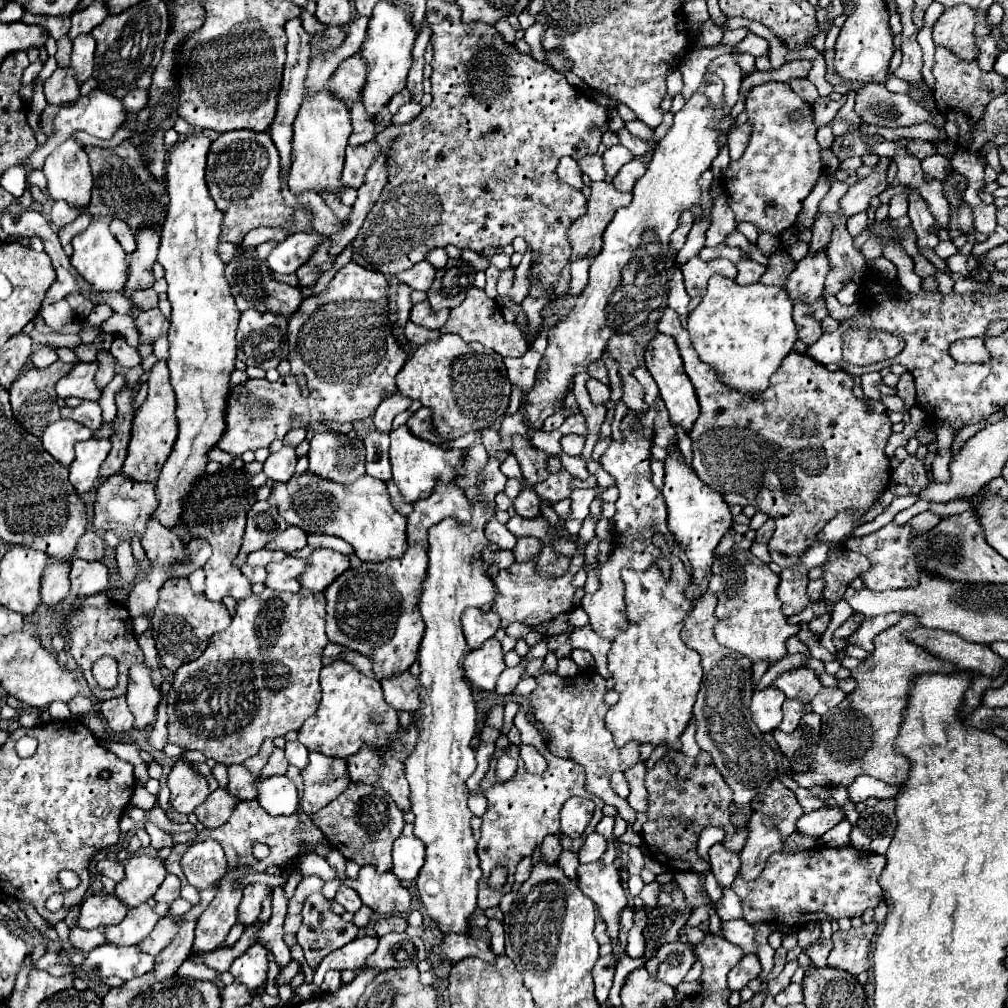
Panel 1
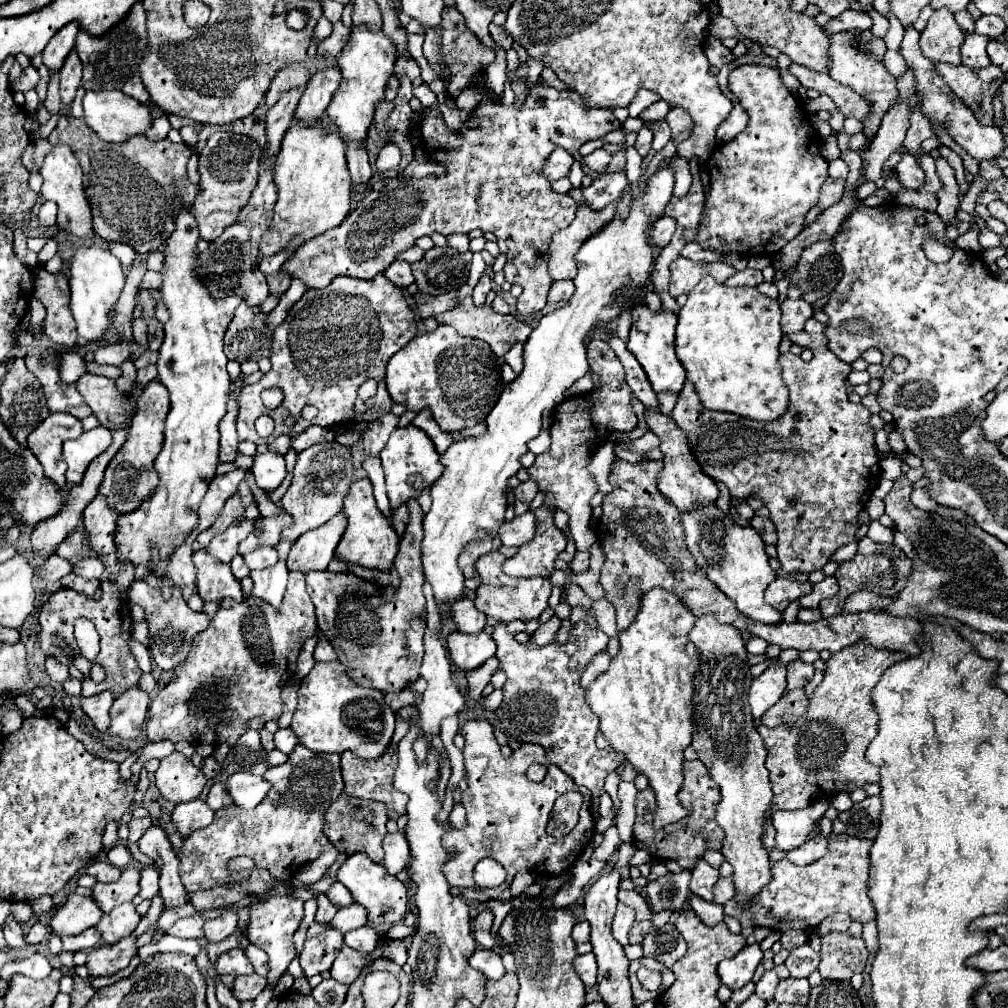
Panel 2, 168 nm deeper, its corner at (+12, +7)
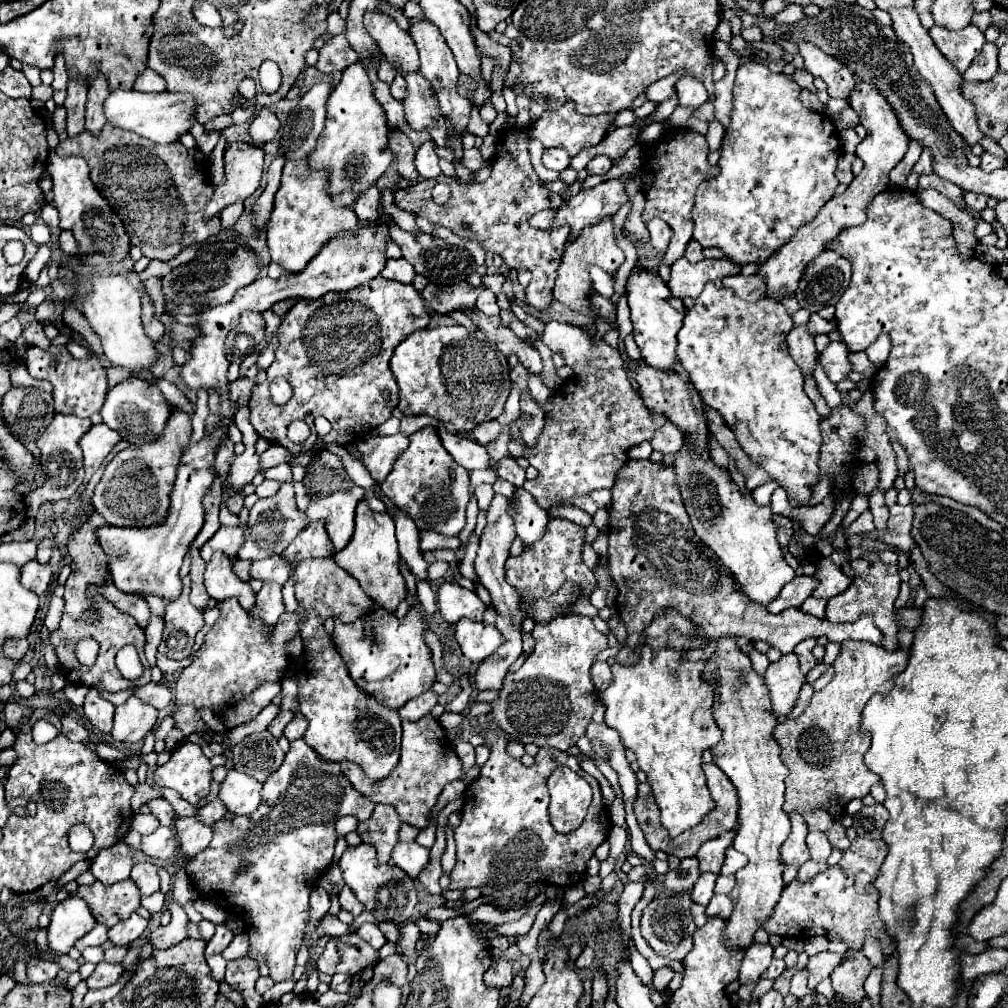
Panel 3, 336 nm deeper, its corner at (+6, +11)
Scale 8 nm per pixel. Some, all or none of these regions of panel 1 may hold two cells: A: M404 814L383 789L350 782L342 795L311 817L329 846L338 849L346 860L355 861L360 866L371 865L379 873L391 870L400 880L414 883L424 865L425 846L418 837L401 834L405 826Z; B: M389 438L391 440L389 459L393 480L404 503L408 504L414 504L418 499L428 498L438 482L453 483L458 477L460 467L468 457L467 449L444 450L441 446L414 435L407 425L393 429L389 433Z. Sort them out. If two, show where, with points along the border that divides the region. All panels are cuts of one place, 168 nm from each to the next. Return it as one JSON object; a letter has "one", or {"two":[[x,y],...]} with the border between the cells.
{"A":{"two":[[400,833],[392,844],[391,870]]},"B":"one"}

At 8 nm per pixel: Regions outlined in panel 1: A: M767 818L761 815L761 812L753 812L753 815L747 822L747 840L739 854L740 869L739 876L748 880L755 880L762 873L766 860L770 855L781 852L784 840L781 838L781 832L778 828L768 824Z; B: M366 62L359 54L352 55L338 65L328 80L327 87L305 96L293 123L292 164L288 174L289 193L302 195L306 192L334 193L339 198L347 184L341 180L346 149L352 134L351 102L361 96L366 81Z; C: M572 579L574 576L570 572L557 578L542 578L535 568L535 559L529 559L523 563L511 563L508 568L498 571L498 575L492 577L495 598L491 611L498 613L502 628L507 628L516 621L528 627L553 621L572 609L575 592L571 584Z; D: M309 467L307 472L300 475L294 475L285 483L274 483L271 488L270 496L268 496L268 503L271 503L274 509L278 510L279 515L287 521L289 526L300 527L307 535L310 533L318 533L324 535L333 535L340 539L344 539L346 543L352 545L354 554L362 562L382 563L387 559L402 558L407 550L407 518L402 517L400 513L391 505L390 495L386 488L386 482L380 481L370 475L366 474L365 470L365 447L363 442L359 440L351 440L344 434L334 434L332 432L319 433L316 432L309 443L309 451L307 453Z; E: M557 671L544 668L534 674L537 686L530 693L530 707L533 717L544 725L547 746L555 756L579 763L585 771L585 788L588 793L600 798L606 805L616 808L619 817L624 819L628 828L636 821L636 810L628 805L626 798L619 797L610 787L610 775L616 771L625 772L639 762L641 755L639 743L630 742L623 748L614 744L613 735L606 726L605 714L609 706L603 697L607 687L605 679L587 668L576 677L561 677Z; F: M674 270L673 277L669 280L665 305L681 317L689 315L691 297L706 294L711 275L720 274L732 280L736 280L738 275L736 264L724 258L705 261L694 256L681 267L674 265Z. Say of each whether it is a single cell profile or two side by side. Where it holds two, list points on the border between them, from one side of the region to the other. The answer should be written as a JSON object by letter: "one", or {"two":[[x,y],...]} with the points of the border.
{"A":"one","B":{"two":[[325,87],[331,94],[340,98],[348,106]]},"C":"one","D":{"two":[[307,472],[342,484],[351,483],[365,474]]},"E":"one","F":{"two":[[681,267],[683,285],[690,297]]}}

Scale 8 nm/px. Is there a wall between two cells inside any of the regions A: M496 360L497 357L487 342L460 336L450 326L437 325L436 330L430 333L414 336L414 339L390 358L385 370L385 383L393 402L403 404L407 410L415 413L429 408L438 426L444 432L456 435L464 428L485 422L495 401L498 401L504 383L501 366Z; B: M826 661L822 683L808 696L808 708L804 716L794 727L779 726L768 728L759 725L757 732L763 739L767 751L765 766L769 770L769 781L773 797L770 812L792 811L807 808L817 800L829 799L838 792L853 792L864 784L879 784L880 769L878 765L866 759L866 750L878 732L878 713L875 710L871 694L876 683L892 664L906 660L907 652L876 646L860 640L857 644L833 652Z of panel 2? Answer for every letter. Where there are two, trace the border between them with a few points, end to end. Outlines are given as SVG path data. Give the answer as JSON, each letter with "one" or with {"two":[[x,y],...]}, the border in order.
{"A":"one","B":"one"}

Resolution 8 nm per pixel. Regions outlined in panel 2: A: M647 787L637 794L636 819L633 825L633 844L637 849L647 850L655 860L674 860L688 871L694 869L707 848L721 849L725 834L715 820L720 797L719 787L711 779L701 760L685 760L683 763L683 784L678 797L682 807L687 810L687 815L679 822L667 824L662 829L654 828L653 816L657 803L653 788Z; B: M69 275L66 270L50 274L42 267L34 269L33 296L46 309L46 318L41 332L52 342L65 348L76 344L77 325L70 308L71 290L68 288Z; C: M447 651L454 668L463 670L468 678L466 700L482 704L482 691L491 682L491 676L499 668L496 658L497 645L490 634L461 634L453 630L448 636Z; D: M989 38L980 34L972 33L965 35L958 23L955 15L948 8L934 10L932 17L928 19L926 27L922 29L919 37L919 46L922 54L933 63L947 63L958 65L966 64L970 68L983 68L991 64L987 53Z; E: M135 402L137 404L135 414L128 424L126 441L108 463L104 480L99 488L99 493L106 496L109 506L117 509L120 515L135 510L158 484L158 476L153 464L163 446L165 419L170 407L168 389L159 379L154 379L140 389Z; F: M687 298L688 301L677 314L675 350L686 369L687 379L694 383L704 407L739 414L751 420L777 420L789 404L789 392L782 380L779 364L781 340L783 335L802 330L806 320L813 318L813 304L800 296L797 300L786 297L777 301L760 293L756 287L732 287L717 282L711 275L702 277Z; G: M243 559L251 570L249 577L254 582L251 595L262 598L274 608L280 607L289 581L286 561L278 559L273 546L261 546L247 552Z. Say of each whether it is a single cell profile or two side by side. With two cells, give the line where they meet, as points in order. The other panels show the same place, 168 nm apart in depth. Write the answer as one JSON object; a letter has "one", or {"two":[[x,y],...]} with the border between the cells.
{"A":"one","B":"one","C":{"two":[[495,656],[493,655],[479,667],[470,670],[465,675]]},"D":{"two":[[965,35],[960,44],[961,62]]},"E":"one","F":{"two":[[778,301],[781,313],[780,328],[783,334]]},"G":{"two":[[278,561],[267,567],[256,568],[251,571]]}}

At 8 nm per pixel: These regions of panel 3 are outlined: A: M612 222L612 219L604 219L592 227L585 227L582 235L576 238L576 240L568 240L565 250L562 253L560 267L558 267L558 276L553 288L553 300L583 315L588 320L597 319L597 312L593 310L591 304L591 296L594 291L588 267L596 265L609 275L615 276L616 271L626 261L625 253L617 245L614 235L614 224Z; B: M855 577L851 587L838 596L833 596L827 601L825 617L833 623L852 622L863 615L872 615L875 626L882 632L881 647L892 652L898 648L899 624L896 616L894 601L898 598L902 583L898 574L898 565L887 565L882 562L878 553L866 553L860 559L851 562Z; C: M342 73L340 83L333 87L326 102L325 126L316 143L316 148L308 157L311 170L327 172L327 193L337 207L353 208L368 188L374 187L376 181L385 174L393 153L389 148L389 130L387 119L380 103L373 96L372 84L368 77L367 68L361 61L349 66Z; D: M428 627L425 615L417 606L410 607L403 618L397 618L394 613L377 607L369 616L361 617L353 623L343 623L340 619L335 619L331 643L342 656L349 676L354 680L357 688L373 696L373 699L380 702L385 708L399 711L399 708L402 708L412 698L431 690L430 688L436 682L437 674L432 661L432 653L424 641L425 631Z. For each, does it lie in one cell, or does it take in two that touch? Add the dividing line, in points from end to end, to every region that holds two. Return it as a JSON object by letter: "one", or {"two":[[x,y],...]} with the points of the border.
{"A":"one","B":"one","C":"one","D":"one"}

